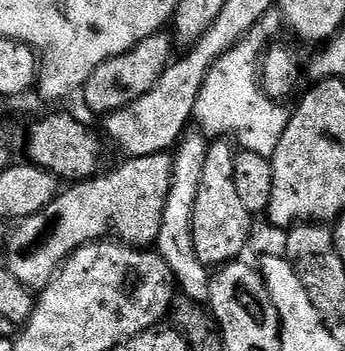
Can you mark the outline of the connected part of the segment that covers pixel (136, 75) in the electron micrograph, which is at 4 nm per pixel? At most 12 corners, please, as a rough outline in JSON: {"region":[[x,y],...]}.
{"region":[[161,31],[94,67],[82,90],[92,113],[142,99],[174,60]]}

